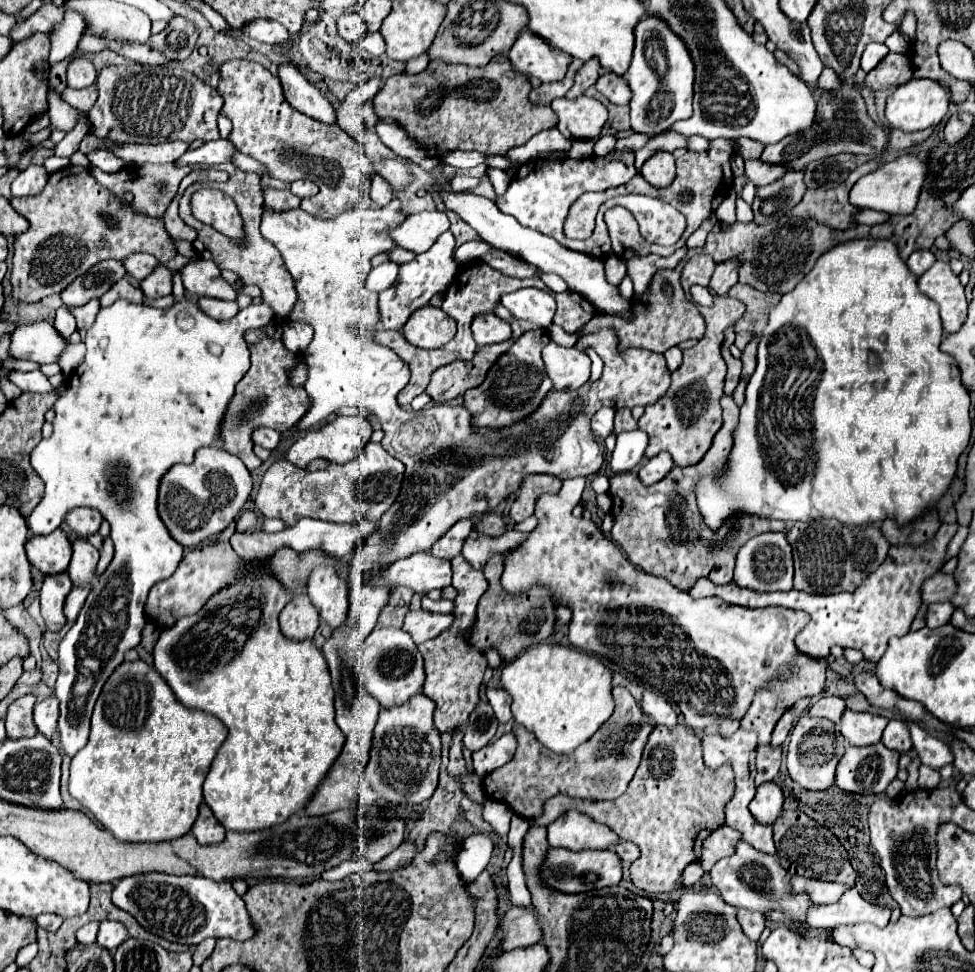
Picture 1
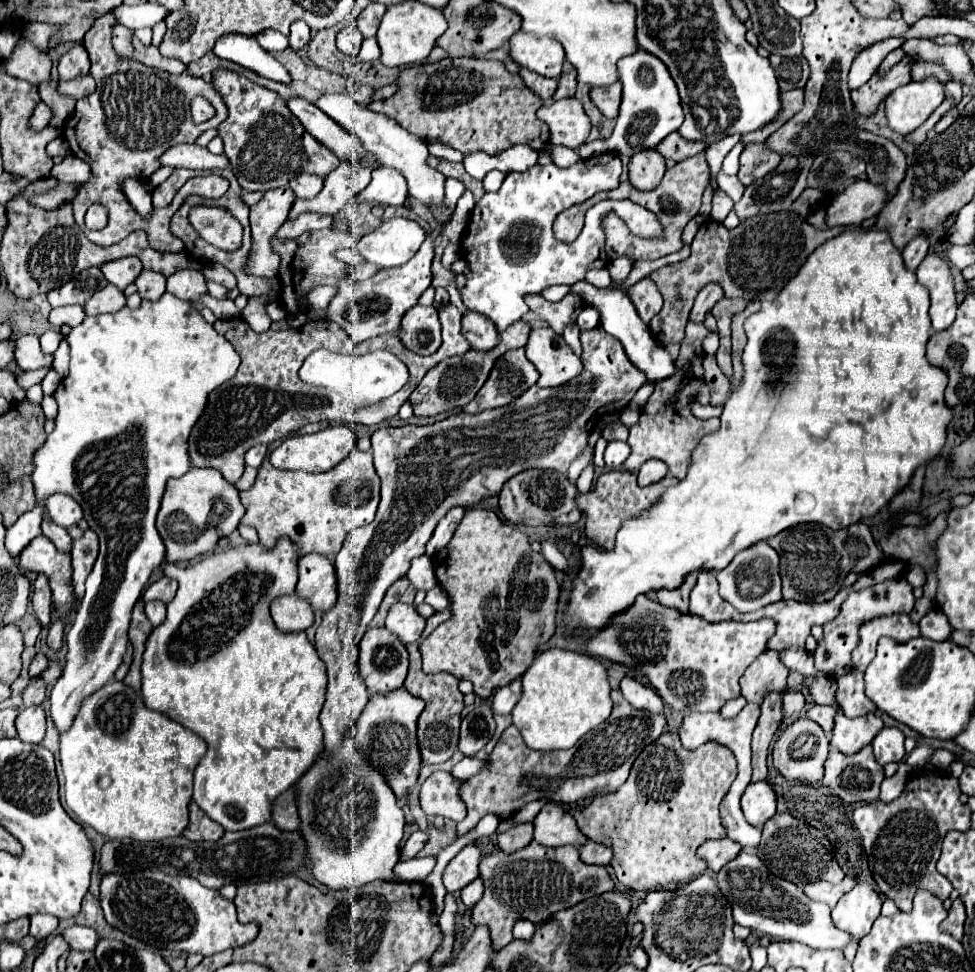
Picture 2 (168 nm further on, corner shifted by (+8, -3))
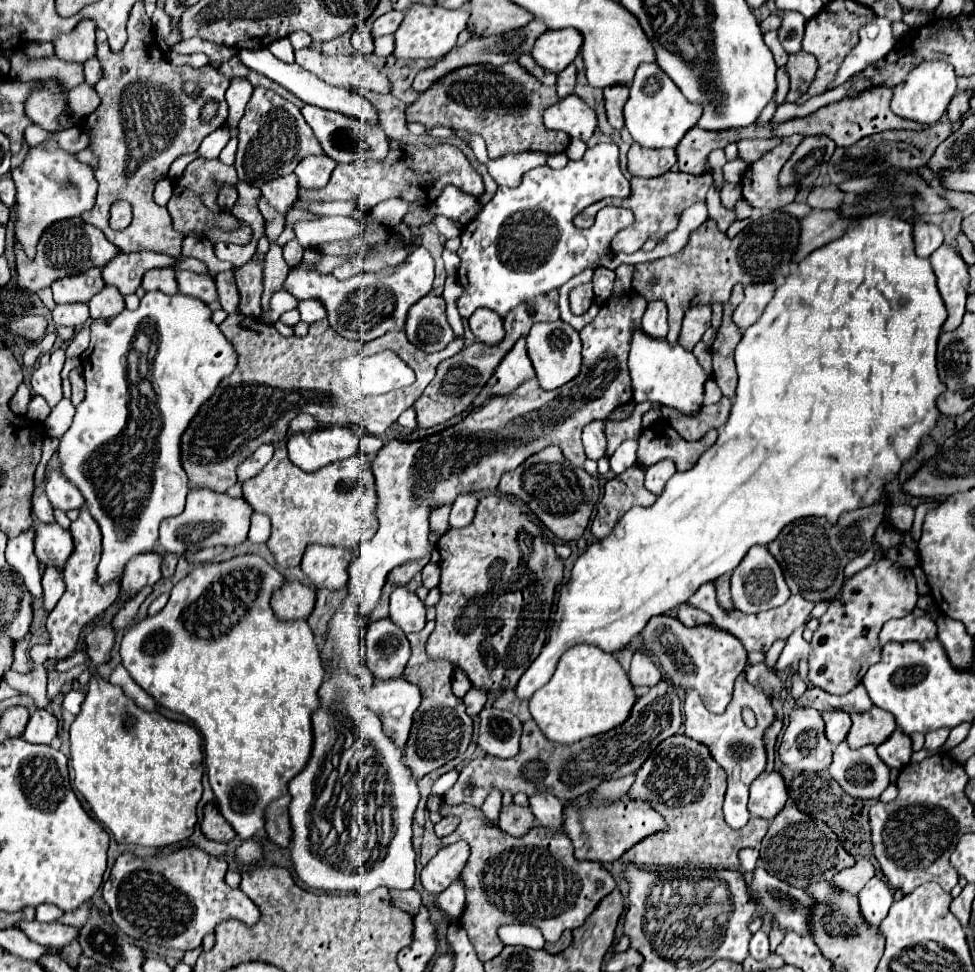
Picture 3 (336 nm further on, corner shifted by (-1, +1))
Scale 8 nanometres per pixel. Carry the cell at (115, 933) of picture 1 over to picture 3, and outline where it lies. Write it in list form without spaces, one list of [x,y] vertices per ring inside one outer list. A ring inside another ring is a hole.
[[[31,920],[31,922],[19,922],[17,926],[19,930],[23,930],[27,934],[29,940],[41,944],[41,946],[47,946],[47,948],[63,948],[65,944],[69,944],[71,940],[77,940],[77,934],[79,930],[73,928],[73,926],[65,926],[61,922],[49,922],[49,924],[43,924],[39,920]]]

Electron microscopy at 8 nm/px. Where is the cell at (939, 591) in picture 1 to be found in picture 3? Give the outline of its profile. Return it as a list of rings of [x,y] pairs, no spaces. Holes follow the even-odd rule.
[[[881,558],[871,562],[865,570],[853,574],[843,584],[843,590],[833,598],[827,612],[819,618],[819,628],[811,638],[809,664],[809,684],[821,688],[829,694],[841,696],[851,692],[869,666],[877,664],[881,658],[879,630],[891,618],[903,618],[913,612],[917,604],[915,578],[909,568],[899,568]]]

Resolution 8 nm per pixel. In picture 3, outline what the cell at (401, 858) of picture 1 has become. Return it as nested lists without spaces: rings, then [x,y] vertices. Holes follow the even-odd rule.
[[[445,816],[439,824],[435,824],[435,834],[437,834],[439,838],[449,836],[449,834],[457,828],[457,824],[459,824],[459,818],[457,818],[457,816]]]

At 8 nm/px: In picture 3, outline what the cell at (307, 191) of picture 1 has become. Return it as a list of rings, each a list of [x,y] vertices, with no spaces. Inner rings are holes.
[[[325,154],[321,156],[307,156],[299,162],[295,168],[295,174],[299,178],[299,186],[303,188],[323,188],[327,180],[331,178],[331,172],[335,170],[335,162],[327,158]]]

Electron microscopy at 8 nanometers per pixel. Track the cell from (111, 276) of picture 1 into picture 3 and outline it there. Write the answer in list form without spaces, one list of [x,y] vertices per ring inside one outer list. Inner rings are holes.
[[[91,268],[83,274],[67,276],[63,280],[55,280],[51,284],[55,304],[69,304],[69,302],[89,302],[97,292],[105,288],[101,278],[101,268]]]

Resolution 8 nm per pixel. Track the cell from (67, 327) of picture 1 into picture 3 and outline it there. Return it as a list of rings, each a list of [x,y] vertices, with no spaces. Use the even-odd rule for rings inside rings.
[[[55,350],[51,354],[51,360],[47,366],[39,366],[31,378],[31,390],[39,396],[43,396],[53,410],[57,402],[63,398],[61,390],[61,370],[65,364],[65,350]]]

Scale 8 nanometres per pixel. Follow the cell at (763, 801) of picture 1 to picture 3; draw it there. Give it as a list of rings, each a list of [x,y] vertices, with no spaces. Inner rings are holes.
[[[763,772],[761,778],[755,778],[751,784],[751,796],[749,796],[749,812],[757,818],[775,818],[785,802],[787,802],[787,786],[783,782],[783,776],[779,772],[767,774]]]

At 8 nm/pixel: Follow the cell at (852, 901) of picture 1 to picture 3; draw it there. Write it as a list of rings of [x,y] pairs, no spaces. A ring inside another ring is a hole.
[[[875,876],[859,892],[859,904],[861,904],[863,918],[871,926],[879,926],[883,922],[883,918],[887,916],[889,906],[893,904],[893,892],[885,880]]]

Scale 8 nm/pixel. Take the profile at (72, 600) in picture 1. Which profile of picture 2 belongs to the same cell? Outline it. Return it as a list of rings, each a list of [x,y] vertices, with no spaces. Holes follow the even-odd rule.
[[[38,536],[30,542],[18,556],[20,568],[36,574],[44,574],[50,582],[54,610],[70,624],[76,602],[76,594],[72,588],[72,564],[70,554],[60,552],[46,536]]]

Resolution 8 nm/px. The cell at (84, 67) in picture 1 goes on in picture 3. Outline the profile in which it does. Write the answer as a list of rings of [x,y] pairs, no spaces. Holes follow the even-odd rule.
[[[81,20],[71,32],[57,34],[53,38],[55,56],[67,62],[79,62],[95,56],[95,22],[93,20]]]

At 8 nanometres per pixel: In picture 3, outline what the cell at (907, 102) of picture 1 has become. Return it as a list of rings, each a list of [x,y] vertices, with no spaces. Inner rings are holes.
[[[921,62],[907,74],[907,78],[895,86],[891,110],[907,120],[915,120],[921,124],[935,124],[947,110],[953,94],[957,90],[957,76],[953,72],[953,66],[947,62]]]

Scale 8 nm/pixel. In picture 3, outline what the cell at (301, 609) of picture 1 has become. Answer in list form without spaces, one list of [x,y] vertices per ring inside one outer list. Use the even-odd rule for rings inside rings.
[[[287,580],[273,592],[271,608],[279,620],[301,620],[311,614],[315,606],[315,590],[297,582]]]

